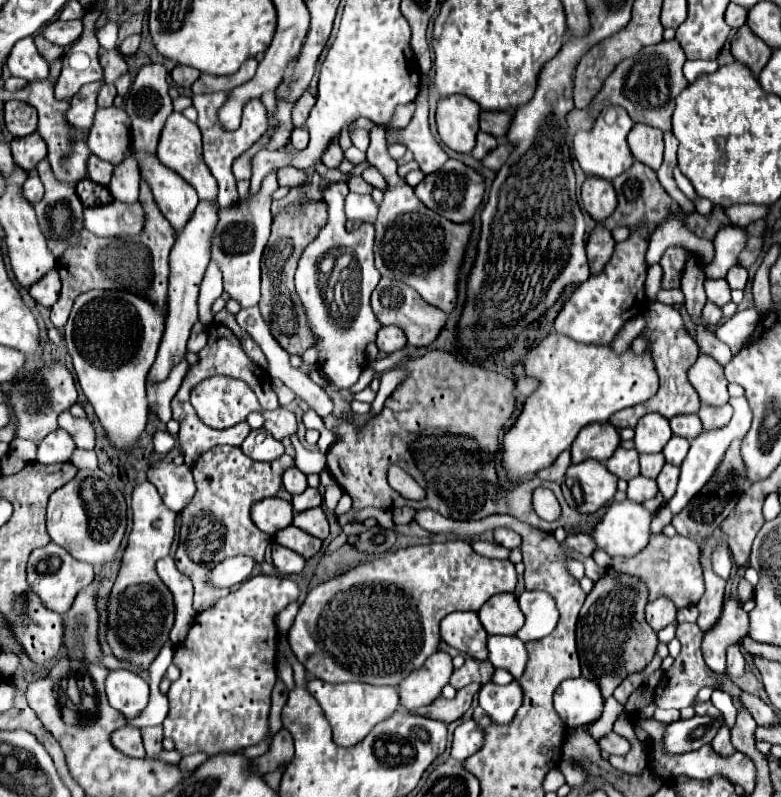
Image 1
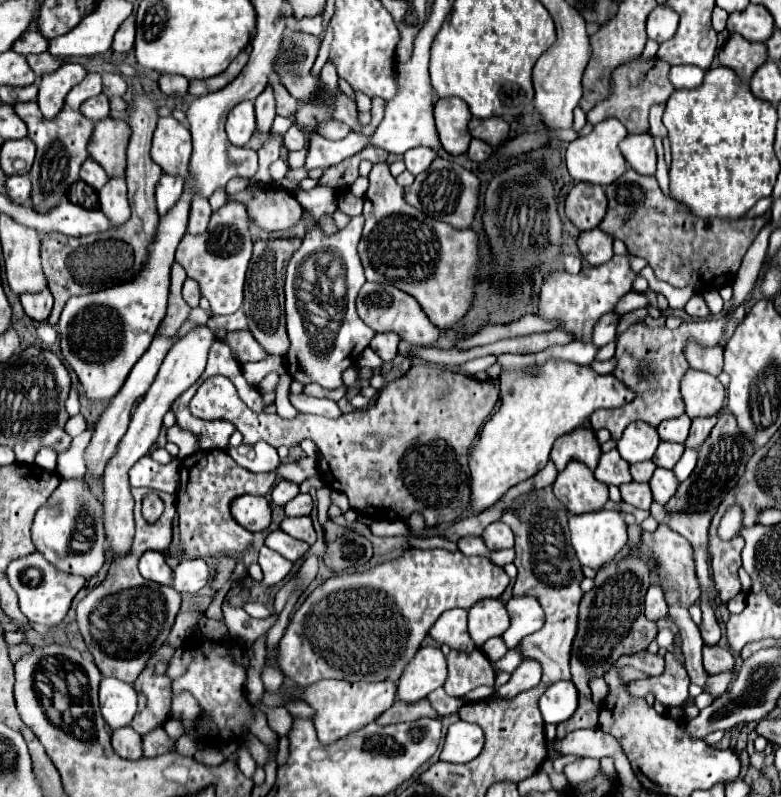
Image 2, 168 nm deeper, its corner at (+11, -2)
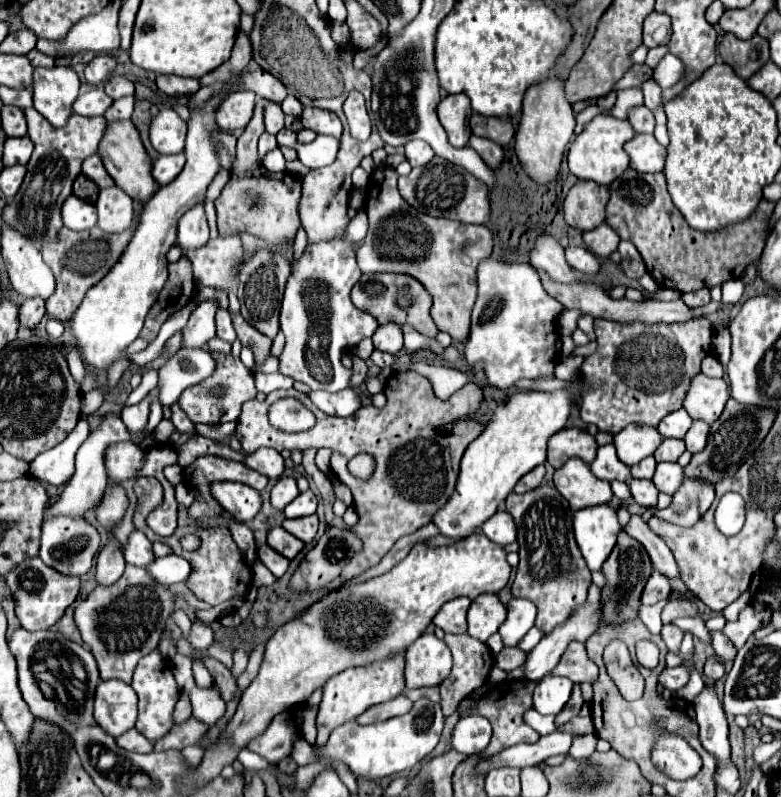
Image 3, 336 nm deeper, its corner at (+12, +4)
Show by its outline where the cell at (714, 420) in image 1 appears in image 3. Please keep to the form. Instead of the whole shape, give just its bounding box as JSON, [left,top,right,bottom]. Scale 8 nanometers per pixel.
[684,421,710,453]

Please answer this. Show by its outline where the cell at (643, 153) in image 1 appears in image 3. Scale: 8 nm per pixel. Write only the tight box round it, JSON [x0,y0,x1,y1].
[624,135,666,173]

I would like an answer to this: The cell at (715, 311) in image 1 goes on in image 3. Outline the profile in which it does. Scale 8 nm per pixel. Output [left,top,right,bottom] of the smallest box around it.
[682,289,710,307]

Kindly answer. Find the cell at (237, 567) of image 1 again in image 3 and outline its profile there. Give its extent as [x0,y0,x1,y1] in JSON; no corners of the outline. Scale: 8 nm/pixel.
[146,553,192,587]

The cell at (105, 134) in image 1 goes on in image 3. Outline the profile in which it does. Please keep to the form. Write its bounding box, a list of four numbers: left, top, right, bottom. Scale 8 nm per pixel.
[98,121,158,203]

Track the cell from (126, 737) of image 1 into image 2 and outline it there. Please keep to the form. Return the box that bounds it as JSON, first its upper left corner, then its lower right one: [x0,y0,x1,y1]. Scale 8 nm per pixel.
[111,727,143,759]

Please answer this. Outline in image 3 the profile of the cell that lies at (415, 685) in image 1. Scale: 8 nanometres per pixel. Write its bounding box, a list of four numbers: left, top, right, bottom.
[406,633,452,687]

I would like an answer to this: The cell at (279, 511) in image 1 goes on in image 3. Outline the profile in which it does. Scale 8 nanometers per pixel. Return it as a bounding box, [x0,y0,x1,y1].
[210,481,262,523]

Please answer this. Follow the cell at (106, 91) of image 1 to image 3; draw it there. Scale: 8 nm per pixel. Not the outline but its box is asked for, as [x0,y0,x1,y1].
[74,87,112,117]

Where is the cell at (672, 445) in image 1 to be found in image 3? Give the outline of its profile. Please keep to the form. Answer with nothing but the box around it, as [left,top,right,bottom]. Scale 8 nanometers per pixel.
[654,439,686,461]

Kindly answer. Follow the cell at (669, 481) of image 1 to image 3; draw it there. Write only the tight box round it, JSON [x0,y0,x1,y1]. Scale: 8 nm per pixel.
[652,463,684,495]

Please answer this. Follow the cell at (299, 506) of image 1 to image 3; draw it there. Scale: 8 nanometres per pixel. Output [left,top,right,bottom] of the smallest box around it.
[284,489,316,519]

